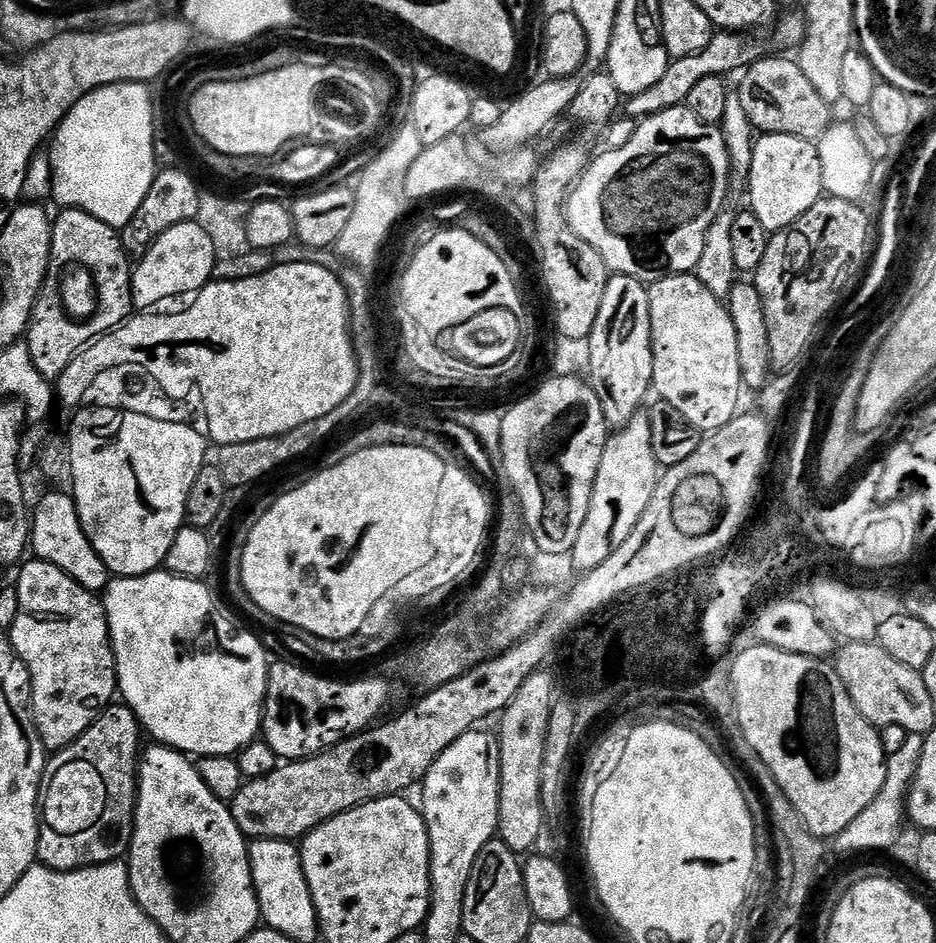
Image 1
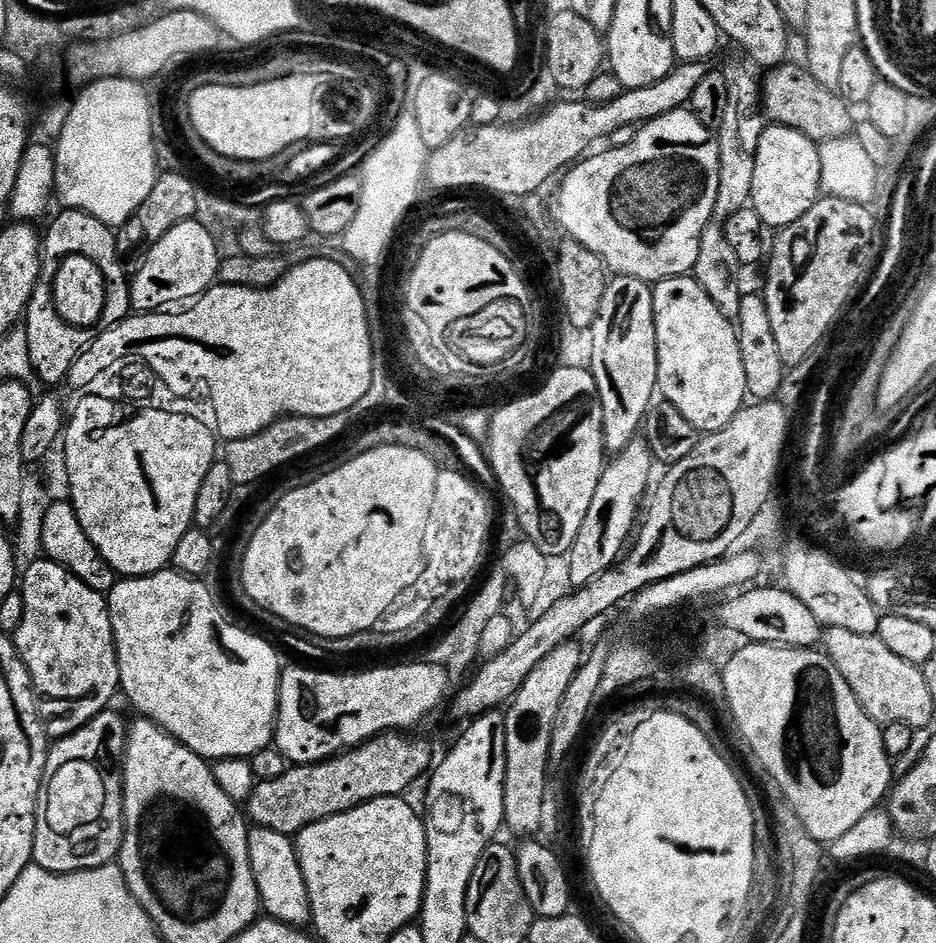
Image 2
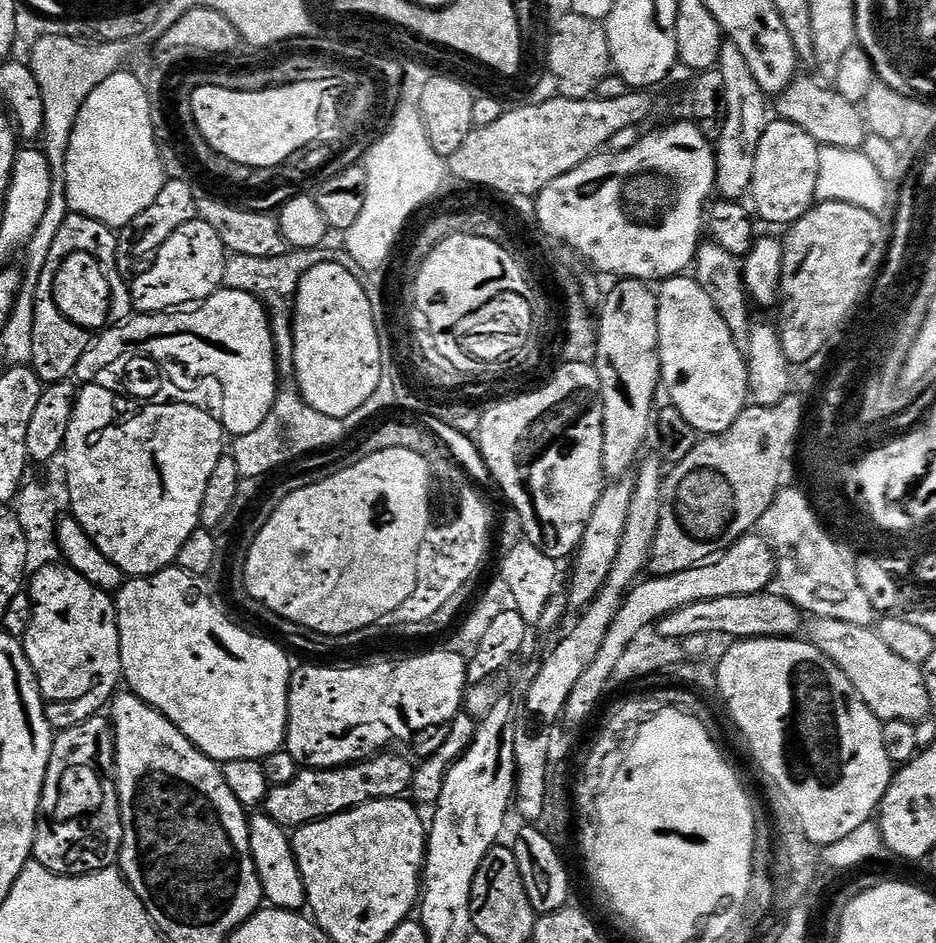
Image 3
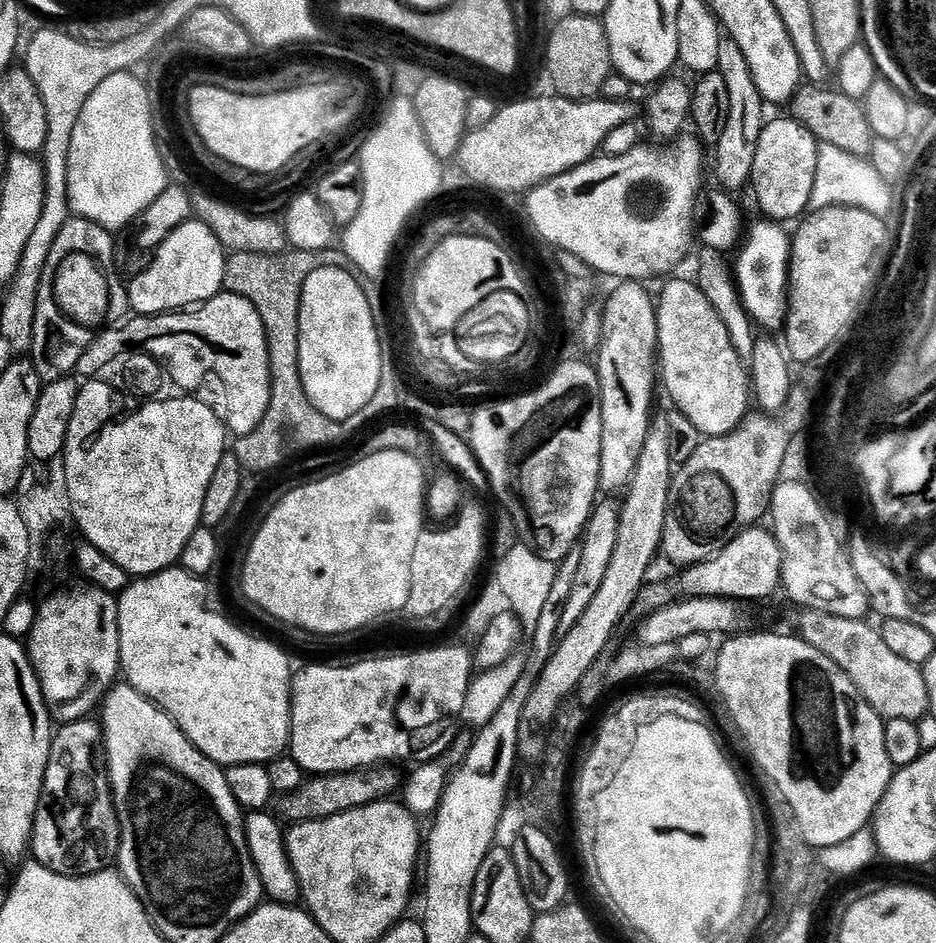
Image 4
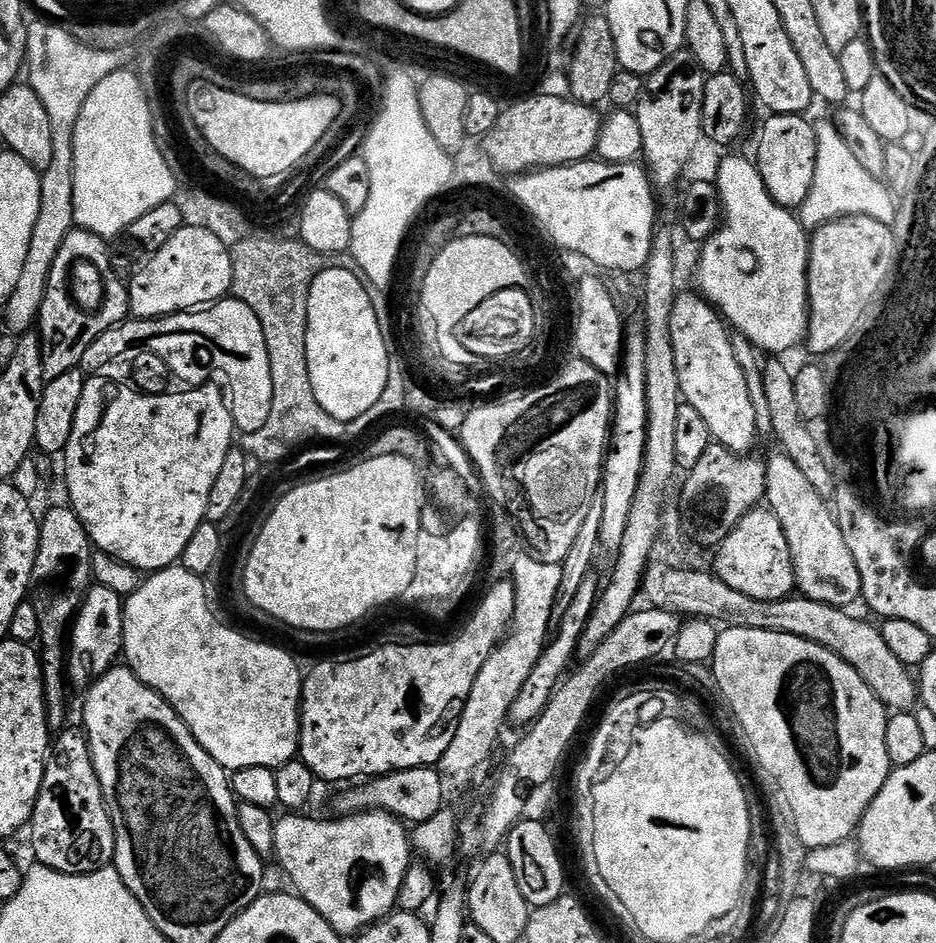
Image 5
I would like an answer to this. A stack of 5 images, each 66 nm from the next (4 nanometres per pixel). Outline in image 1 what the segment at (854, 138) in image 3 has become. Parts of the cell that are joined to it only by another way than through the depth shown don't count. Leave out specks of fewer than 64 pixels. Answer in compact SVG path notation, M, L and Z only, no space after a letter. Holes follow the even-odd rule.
M772 55L776 56L769 60L757 59L739 77L741 80L738 95L742 110L746 110L746 118L750 118L753 129L761 133L777 132L800 136L813 142L819 141L820 135L834 123L833 117L824 116L826 101L818 94L818 90L814 90L814 86L810 86L810 81L806 74L802 74L795 59L783 60L780 57L783 55Z

